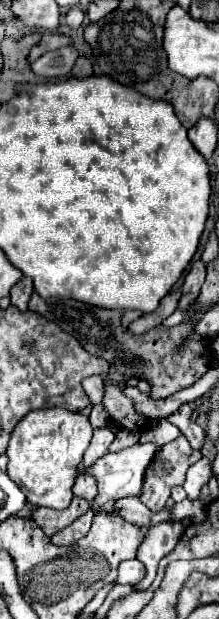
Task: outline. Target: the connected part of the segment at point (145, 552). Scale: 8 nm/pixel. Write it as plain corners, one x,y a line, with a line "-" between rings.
175,521
175,523
159,523
155,527
151,527
147,533
145,533
145,539
143,543
139,545
139,551
137,551
137,559
145,563
147,567
147,577
137,585
137,589
147,589
153,579
155,579
155,571
157,571
157,563
173,551
173,547
177,545
179,537
183,535
183,529
185,525
181,521

